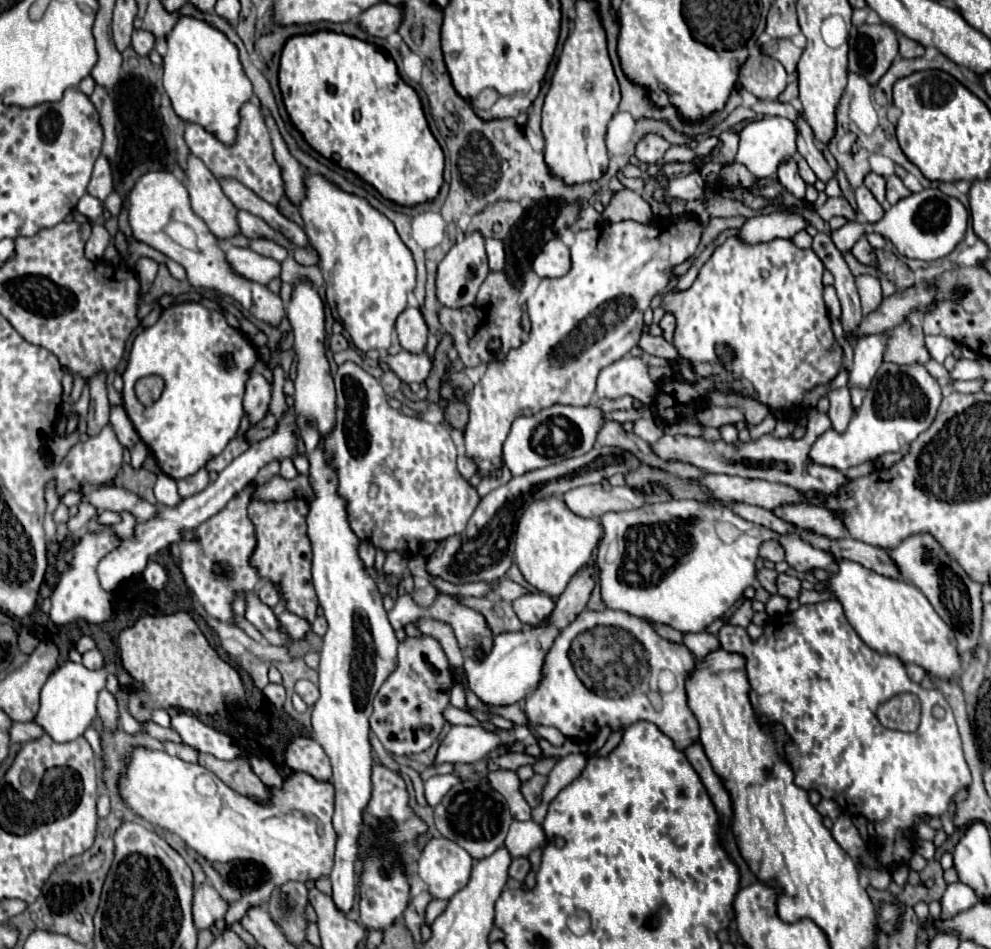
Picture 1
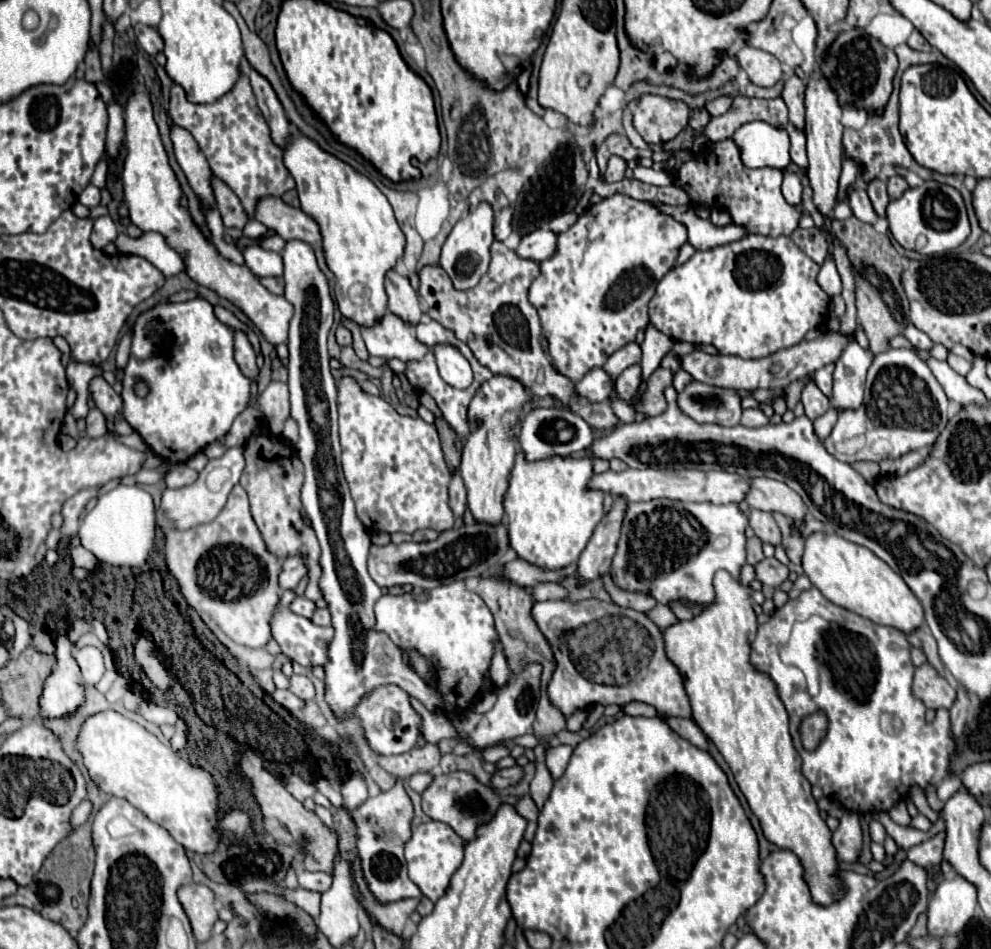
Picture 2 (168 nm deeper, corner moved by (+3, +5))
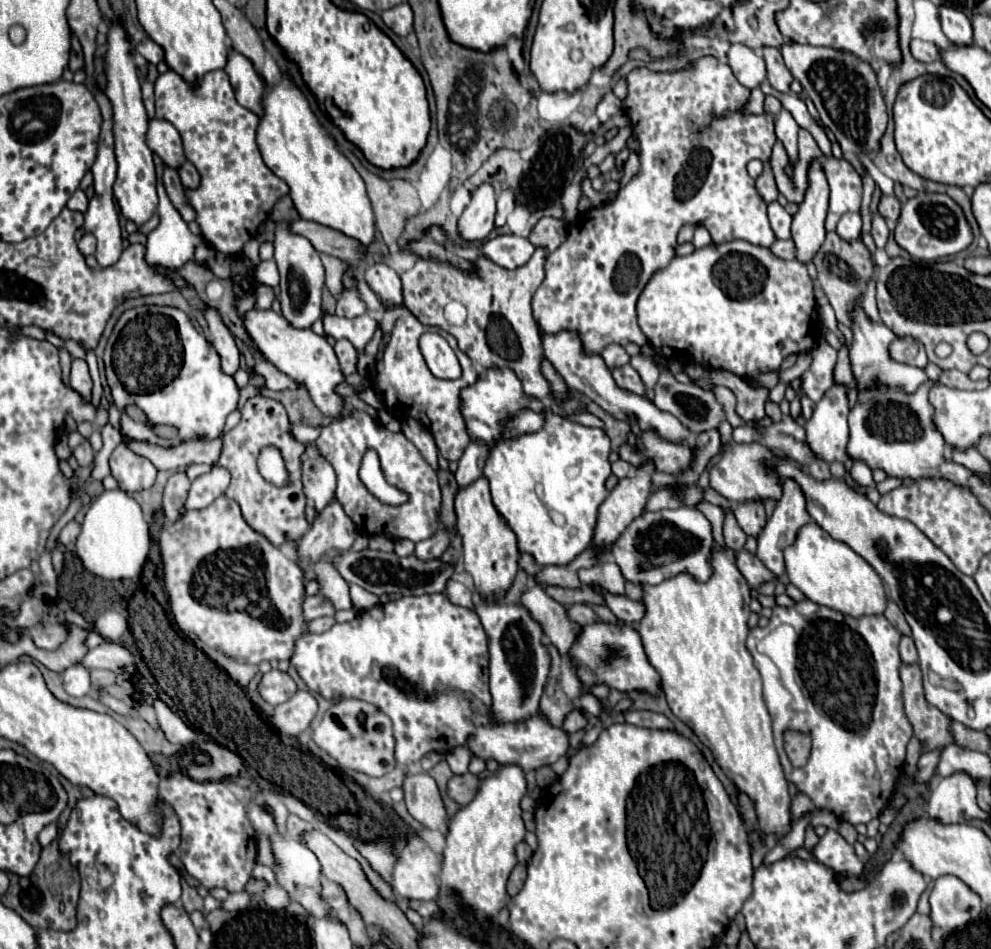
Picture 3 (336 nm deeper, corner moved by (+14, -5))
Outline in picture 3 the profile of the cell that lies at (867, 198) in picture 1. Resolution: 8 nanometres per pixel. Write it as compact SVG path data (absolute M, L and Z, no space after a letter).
M844 213L844 217L838 221L836 233L844 241L856 241L860 237L860 229L862 229L860 213Z

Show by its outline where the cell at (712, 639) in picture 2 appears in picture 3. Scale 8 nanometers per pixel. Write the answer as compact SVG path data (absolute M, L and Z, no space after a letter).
M712 547L710 555L712 575L708 581L700 583L690 573L678 573L664 579L660 585L642 585L644 597L642 603L646 613L636 625L636 631L642 637L644 649L650 663L660 675L660 685L666 693L672 713L688 723L698 739L710 747L716 757L716 763L722 767L726 777L736 783L740 791L746 791L748 797L756 801L758 823L764 833L784 835L790 831L790 795L788 785L778 761L778 753L772 739L772 721L762 699L762 679L754 667L752 655L746 649L748 637L748 617L750 617L750 587L742 573L736 567L736 553L724 547L718 551Z

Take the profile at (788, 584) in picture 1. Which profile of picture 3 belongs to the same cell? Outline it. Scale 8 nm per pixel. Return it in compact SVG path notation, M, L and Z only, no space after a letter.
M738 551L736 555L736 565L740 569L740 573L746 577L746 581L750 583L750 587L758 587L764 581L770 581L774 575L764 567L764 563L750 551Z

